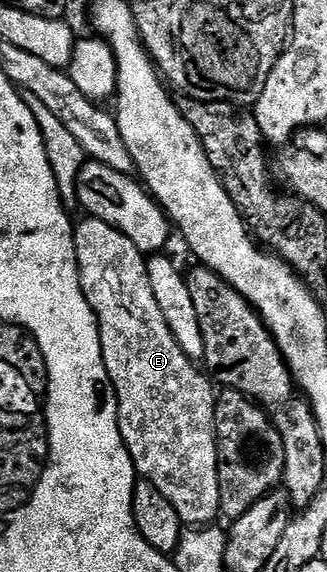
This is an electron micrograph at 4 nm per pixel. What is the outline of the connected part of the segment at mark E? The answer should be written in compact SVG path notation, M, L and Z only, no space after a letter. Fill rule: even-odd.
M83 218L75 224L75 253L81 290L95 311L105 370L119 403L121 438L133 458L136 473L150 484L155 484L157 490L173 502L173 510L177 510L184 525L214 525L221 516L219 451L215 441L216 385L202 371L199 373L195 369L198 368L196 361L189 359L181 346L177 346L177 340L165 322L165 314L161 314L161 306L157 306L157 298L153 298L145 253L137 250L132 240L125 238L125 234L111 224Z

